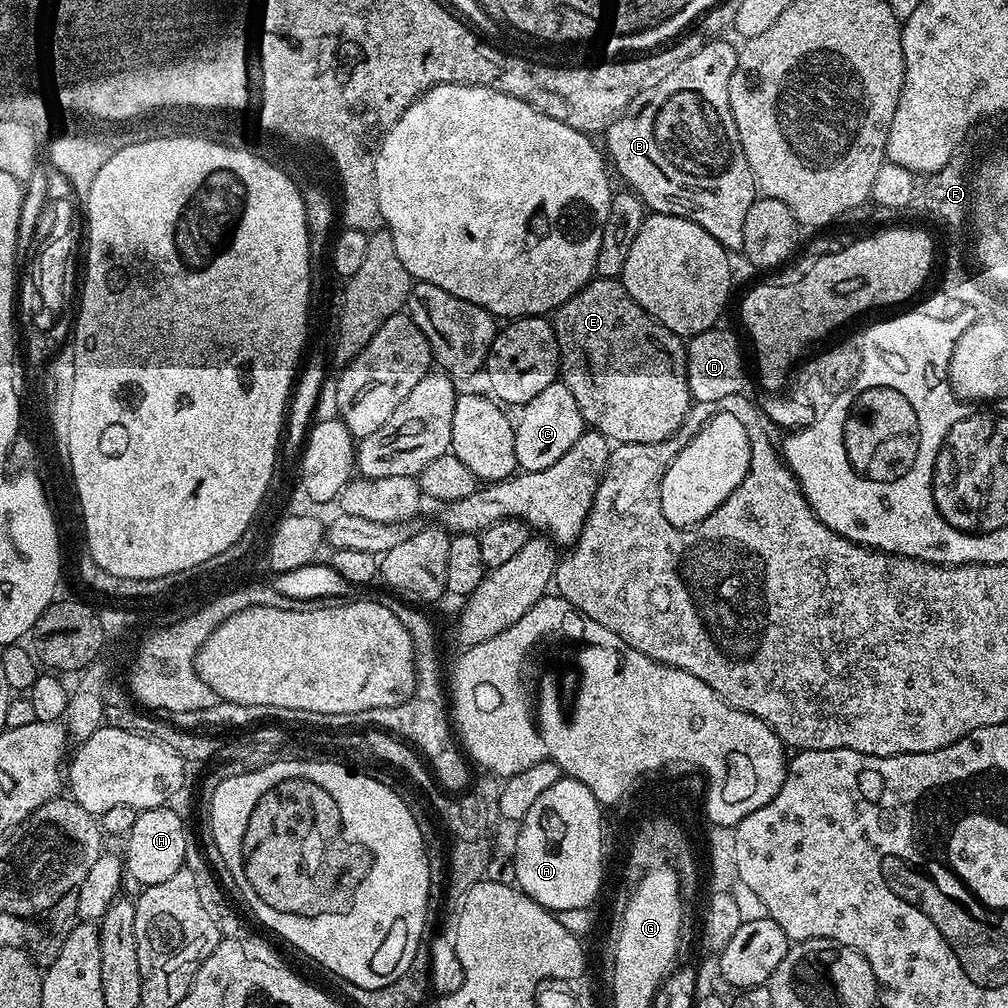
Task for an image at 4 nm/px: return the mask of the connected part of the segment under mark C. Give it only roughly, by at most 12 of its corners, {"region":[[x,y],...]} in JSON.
{"region":[[562,382],[514,420],[520,472],[554,466],[586,430]]}

